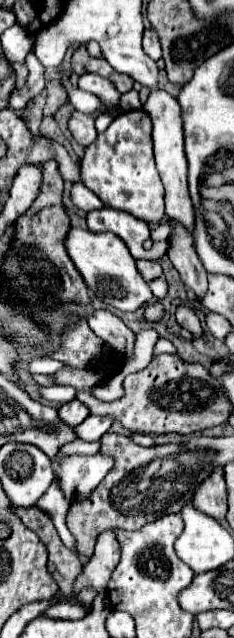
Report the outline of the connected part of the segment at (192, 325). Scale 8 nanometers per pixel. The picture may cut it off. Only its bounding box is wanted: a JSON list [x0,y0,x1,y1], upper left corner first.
[177,306,205,338]

